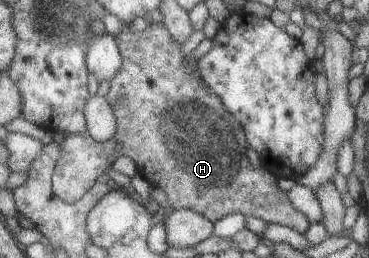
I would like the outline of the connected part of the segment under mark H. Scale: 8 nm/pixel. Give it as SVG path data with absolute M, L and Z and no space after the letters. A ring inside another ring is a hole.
M162 22L150 24L142 31L122 29L116 41L122 56L122 67L105 97L115 110L118 133L107 142L95 140L87 132L66 136L60 142L62 153L52 180L56 194L68 203L79 200L96 185L97 178L113 166L115 160L125 155L135 161L139 174L150 186L165 190L173 210L191 209L211 222L226 214L239 213L305 234L310 226L305 215L295 209L286 192L276 186L277 175L272 170L266 166L253 168L253 162L249 162L250 144L244 127L224 109L220 98L204 85L197 76L196 66L191 70L181 54L181 43L173 38L169 29ZM119 96L125 96L123 104L117 102Z

